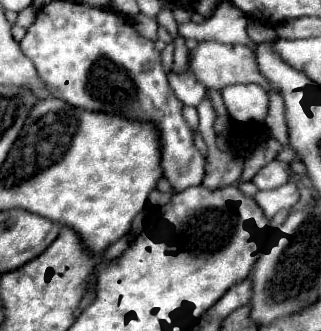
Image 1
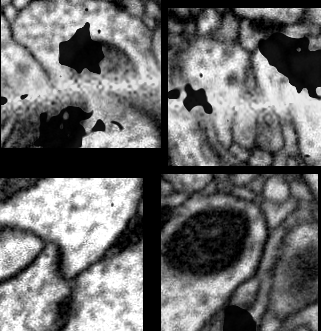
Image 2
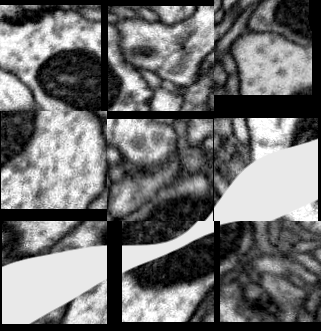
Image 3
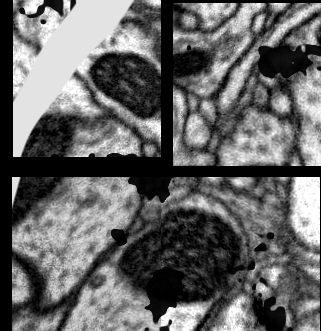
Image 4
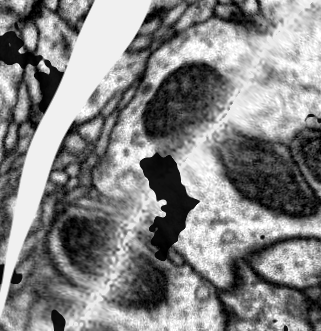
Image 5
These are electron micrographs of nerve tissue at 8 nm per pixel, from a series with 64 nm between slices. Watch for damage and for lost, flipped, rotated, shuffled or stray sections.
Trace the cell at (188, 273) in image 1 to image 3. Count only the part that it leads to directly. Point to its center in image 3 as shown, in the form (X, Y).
(132, 308)

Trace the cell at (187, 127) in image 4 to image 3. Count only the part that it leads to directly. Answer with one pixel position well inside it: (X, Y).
(165, 106)

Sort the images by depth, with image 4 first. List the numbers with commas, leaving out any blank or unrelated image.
4, 3, 5, 2, 1

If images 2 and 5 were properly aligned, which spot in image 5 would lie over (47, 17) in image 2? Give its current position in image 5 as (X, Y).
(245, 41)

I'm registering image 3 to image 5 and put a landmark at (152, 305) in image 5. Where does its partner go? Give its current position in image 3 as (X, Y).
(167, 273)

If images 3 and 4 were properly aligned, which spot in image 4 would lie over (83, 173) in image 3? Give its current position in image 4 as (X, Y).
(122, 208)

